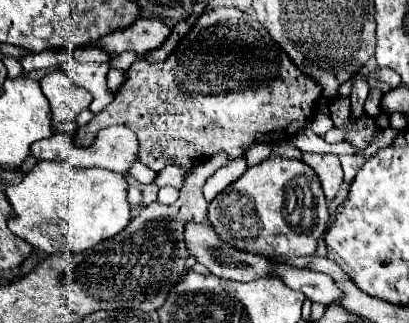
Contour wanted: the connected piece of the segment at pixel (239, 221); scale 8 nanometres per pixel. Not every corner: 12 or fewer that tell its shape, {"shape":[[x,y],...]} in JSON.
{"shape":[[269,155],[207,207],[219,239],[311,257],[329,221],[319,177]]}

